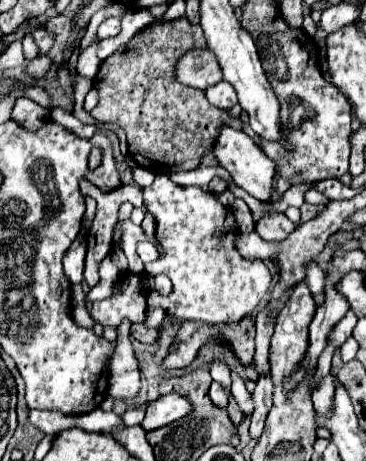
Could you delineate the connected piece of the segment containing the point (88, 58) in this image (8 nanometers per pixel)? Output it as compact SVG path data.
M95 36L93 44L89 48L85 48L81 54L79 54L79 62L77 62L77 72L87 76L87 78L93 78L101 66L101 60L97 58L97 44L99 44L99 38Z

